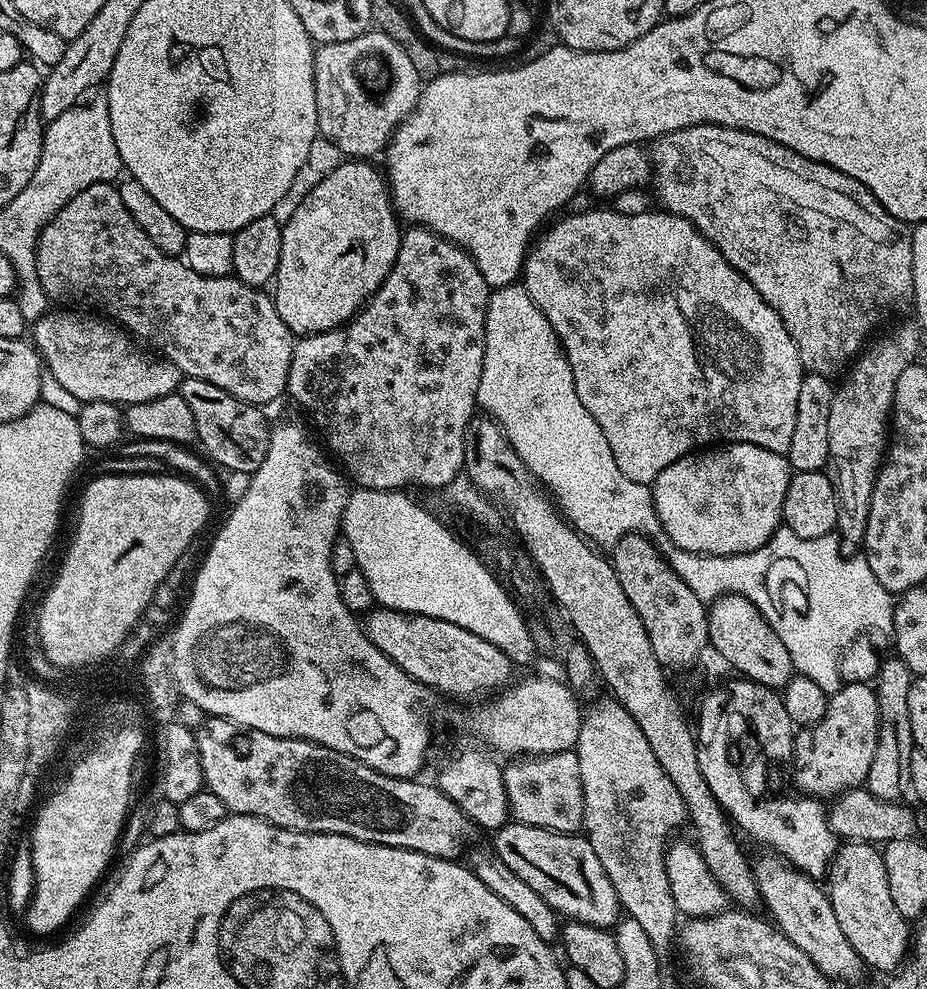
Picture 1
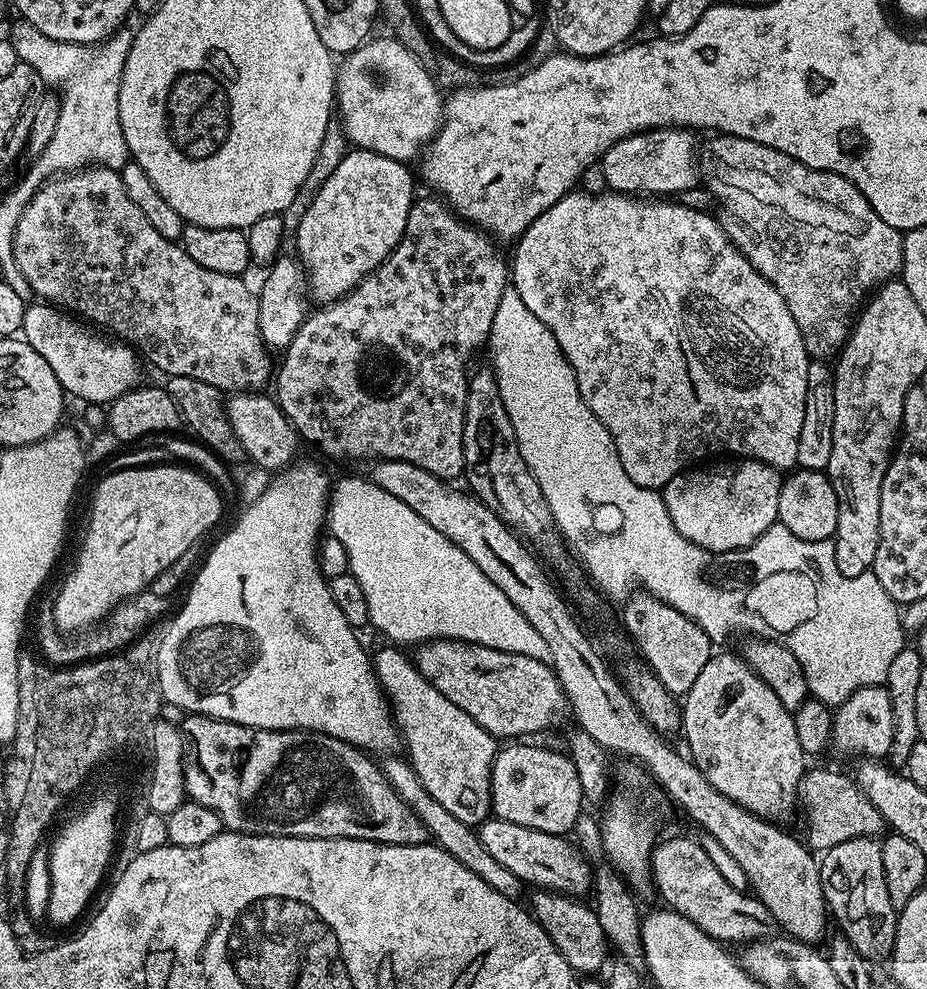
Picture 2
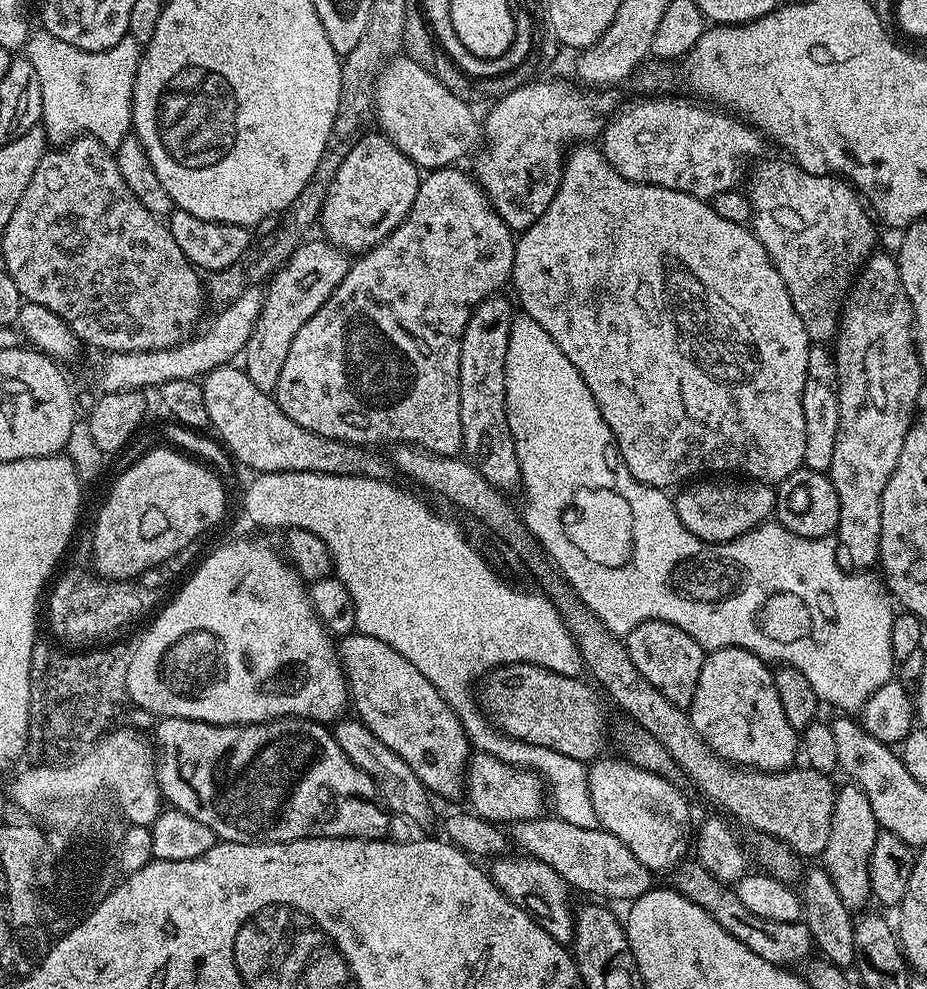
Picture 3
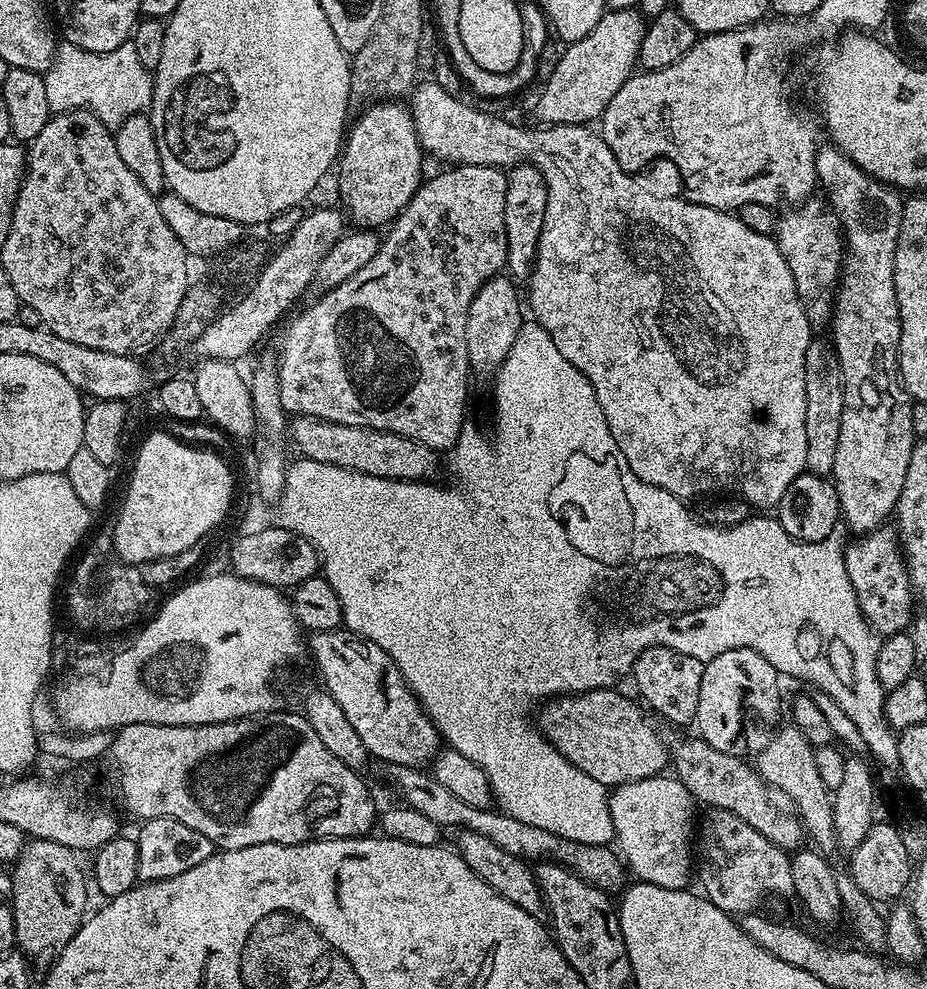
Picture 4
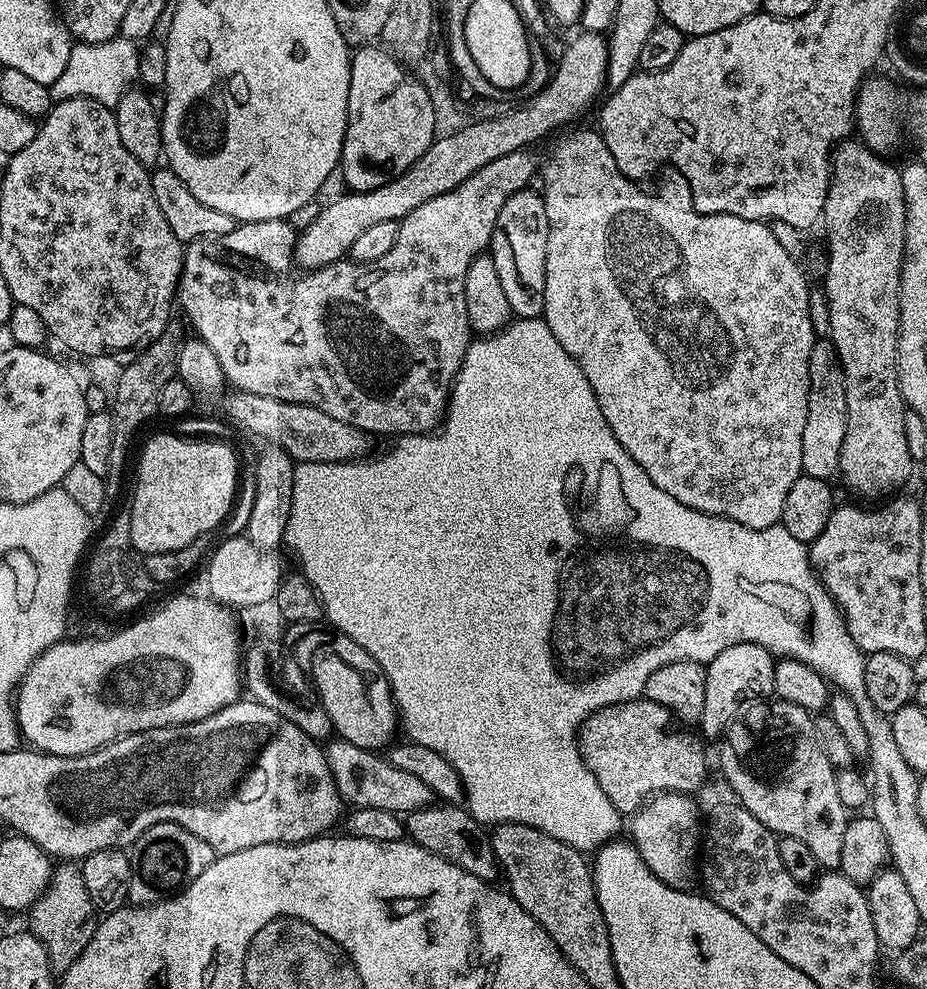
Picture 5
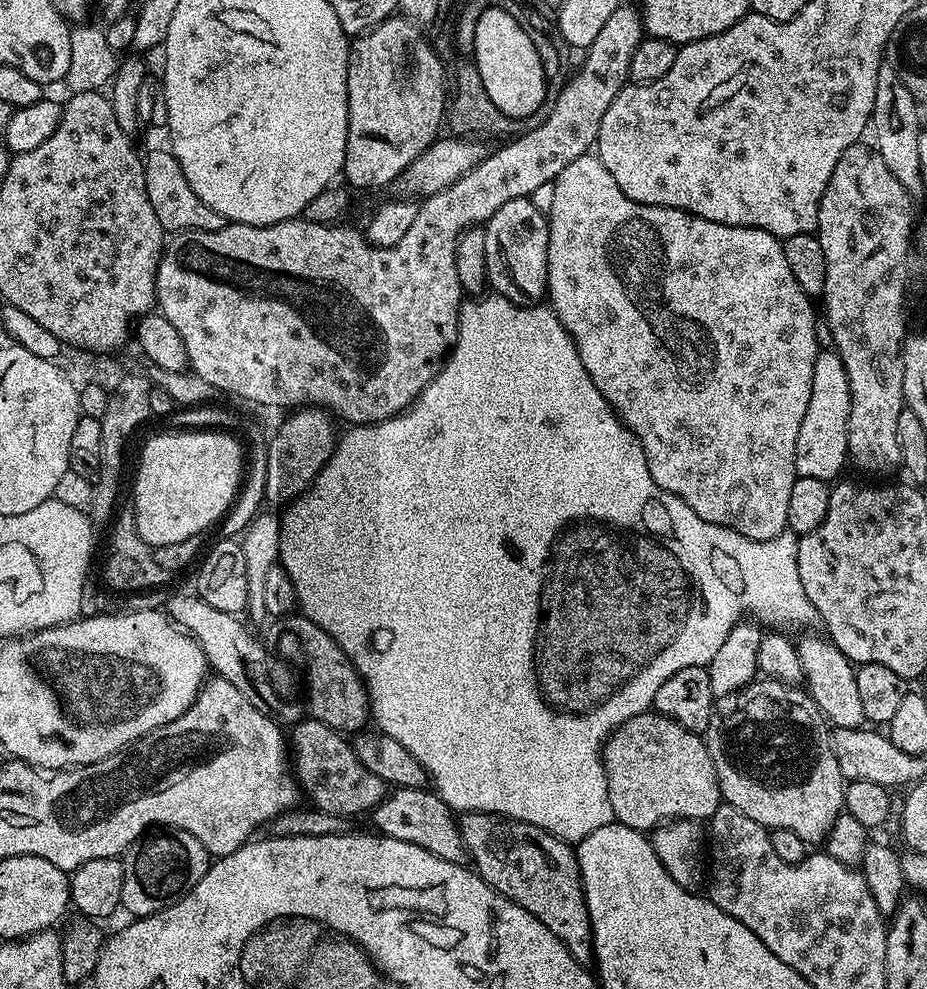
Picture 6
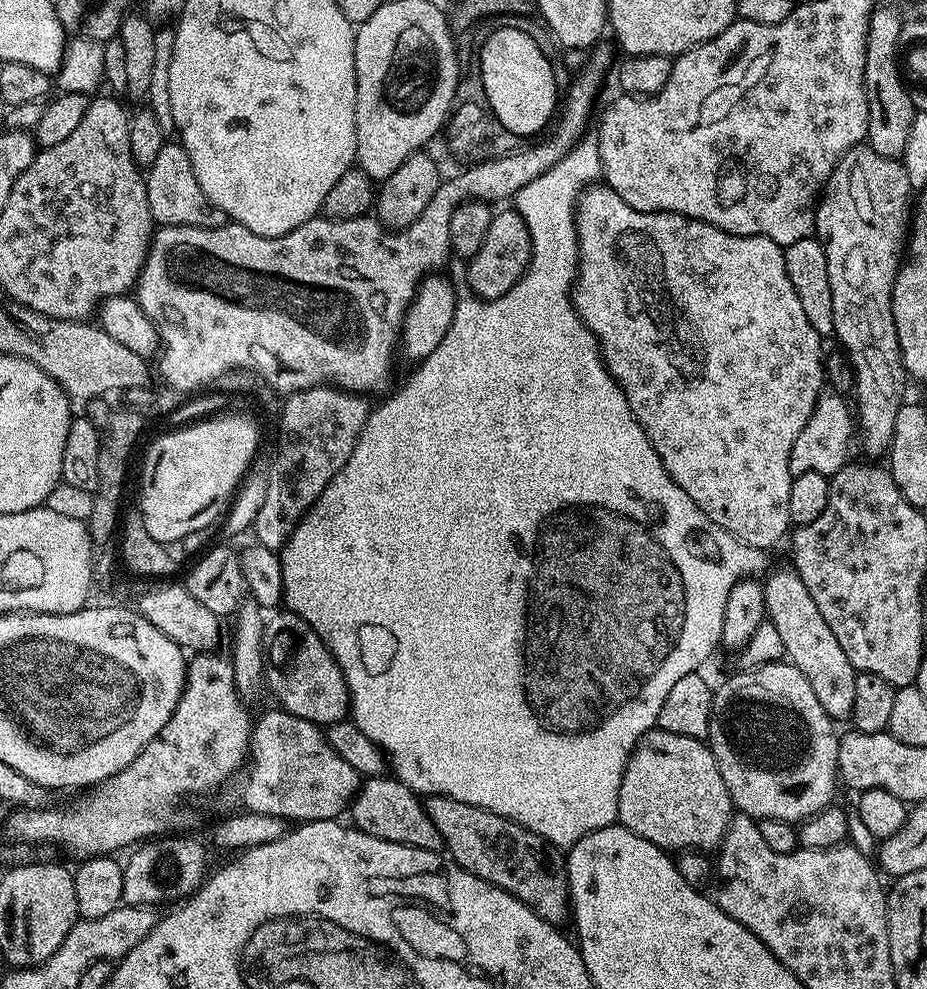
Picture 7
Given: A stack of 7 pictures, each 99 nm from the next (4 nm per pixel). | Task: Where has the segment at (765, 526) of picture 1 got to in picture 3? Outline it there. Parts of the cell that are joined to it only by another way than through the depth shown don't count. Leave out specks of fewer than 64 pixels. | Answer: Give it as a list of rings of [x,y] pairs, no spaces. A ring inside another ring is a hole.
[[[704,478],[681,487],[675,493],[674,503],[682,526],[686,526],[690,534],[702,538],[707,544],[724,544],[727,540],[738,539],[773,515],[776,488],[747,478]]]

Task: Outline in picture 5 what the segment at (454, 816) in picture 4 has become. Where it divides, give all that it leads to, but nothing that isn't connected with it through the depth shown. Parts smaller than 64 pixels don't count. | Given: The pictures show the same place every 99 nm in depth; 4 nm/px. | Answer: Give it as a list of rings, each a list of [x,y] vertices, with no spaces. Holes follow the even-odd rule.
[[[332,738],[327,741],[326,755],[330,774],[338,786],[338,794],[344,799],[345,805],[352,808],[373,808],[407,814],[428,808],[434,803],[432,791],[430,786],[426,786],[426,782],[414,778],[414,774],[406,774],[406,770],[398,770],[383,755],[375,751],[354,746],[354,742],[349,740]]]

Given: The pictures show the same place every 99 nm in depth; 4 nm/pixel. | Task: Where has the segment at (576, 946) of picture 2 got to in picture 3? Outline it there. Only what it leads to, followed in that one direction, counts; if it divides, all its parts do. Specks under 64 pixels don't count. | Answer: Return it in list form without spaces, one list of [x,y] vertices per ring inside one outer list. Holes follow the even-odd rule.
[[[501,854],[491,861],[490,875],[498,886],[498,890],[502,890],[506,894],[506,898],[510,898],[510,902],[514,902],[514,906],[529,912],[538,922],[538,926],[542,926],[542,930],[546,930],[546,934],[550,934],[550,938],[554,938],[559,944],[571,945],[573,938],[576,937],[576,918],[574,915],[574,903],[572,904],[571,898],[568,897],[570,889],[562,878],[562,874],[558,874],[558,870],[553,870],[551,866],[546,866],[546,862],[536,860],[530,855],[512,855]]]

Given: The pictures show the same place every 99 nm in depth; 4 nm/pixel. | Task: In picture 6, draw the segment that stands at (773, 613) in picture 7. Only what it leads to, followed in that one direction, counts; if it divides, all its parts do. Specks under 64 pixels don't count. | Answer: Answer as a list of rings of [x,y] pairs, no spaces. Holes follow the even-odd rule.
[[[823,635],[820,636],[804,636],[801,640],[795,641],[798,658],[804,671],[803,683],[806,685],[806,691],[829,725],[859,728],[865,723],[865,718],[858,694],[856,668],[851,660],[844,657],[842,650],[838,650],[838,646],[834,646],[831,640]]]

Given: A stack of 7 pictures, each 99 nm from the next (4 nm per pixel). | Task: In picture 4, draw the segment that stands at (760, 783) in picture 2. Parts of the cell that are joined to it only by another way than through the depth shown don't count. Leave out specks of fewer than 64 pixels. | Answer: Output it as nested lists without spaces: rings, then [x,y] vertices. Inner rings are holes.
[[[749,648],[726,650],[726,654],[718,654],[718,658],[707,661],[702,674],[702,690],[698,690],[698,710],[694,721],[694,728],[700,731],[697,732],[699,739],[714,746],[714,750],[728,752],[737,747],[737,736],[752,738],[758,735],[760,728],[756,724],[771,729],[777,723],[776,715],[780,712],[780,683],[782,677],[774,670],[774,666],[770,666],[770,662],[762,658],[762,654]]]

